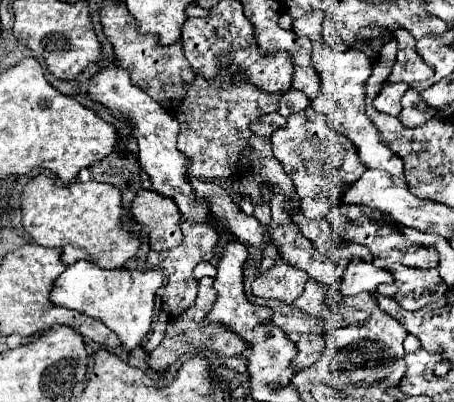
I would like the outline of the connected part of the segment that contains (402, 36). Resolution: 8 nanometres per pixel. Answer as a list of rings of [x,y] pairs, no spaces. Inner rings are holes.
[[[395,31],[393,33],[397,43],[399,43],[399,53],[397,53],[397,61],[391,69],[391,75],[385,79],[383,85],[387,83],[415,83],[415,81],[423,81],[423,79],[431,79],[431,75],[435,73],[415,51],[415,37],[409,31]]]

